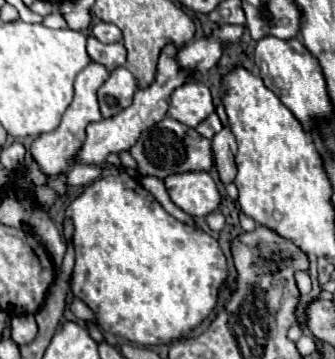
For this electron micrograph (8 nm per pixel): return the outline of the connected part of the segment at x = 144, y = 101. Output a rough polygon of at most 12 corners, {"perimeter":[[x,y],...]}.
{"perimeter":[[168,44],[156,80],[120,114],[86,128],[74,160],[102,164],[162,120],[170,94],[194,80]]}

